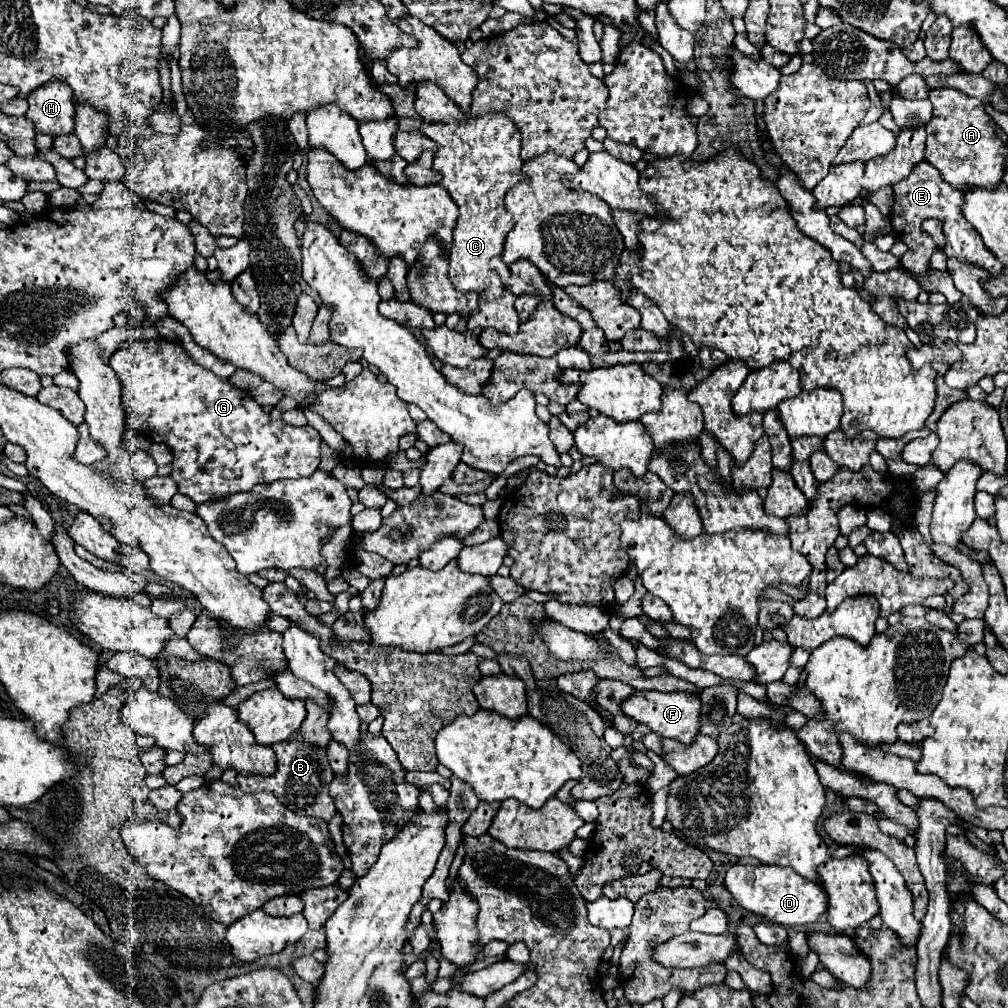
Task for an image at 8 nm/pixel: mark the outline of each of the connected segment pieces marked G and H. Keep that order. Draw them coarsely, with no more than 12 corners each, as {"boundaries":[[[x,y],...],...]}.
{"boundaries":[[[170,339],[110,357],[194,503],[306,477],[320,435]],[[44,83],[26,97],[26,117],[50,137],[74,131],[66,83]]]}

